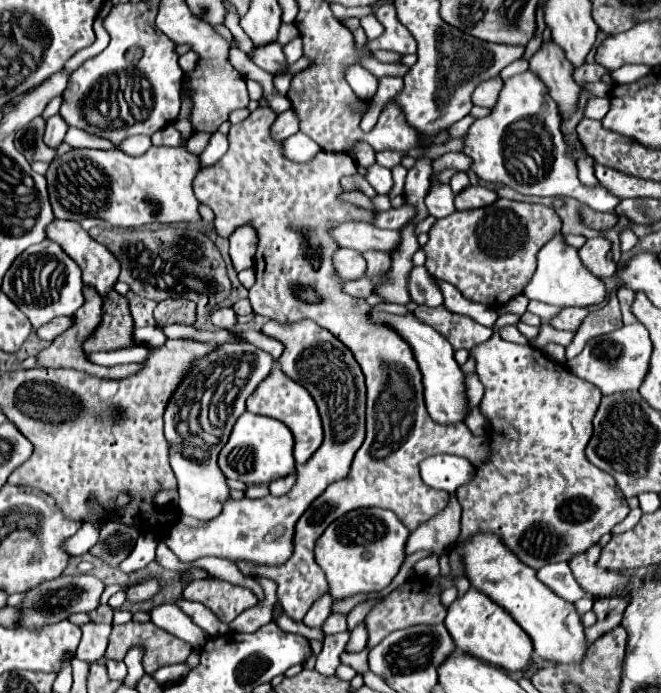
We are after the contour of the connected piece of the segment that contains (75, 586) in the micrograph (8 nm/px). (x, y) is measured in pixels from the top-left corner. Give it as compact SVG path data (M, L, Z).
M89 573L61 575L57 579L45 581L45 583L27 591L27 597L21 605L21 609L23 609L21 627L41 627L47 623L57 623L57 621L67 619L67 615L75 613L75 611L87 613L99 605L99 597L101 597L103 589L105 589L105 583Z

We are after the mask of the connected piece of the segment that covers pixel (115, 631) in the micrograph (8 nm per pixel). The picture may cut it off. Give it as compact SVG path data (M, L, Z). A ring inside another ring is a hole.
M129 621L125 625L113 625L111 627L111 635L109 635L109 647L105 651L105 659L123 659L125 653L131 649L131 647L141 647L143 649L143 667L145 667L145 673L153 673L157 671L159 667L165 667L165 665L173 665L173 663L185 663L187 657L191 655L193 647L181 639L177 639L175 635L159 629L157 625L153 625L151 621L147 623L135 623L135 621Z

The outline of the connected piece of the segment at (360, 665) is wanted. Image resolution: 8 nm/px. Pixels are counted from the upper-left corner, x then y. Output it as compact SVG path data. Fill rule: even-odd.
M365 647L363 651L359 653L341 653L341 663L345 665L351 665L357 673L367 673L369 671L369 663L367 663L367 655L369 655L369 647Z

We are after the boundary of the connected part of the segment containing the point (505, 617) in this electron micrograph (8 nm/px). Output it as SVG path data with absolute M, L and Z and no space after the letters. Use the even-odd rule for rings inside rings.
M469 589L465 597L457 597L447 611L445 625L455 641L455 645L473 657L497 665L505 671L523 671L529 669L533 659L533 641L529 635L517 625L517 621L495 601L483 595L477 589Z

